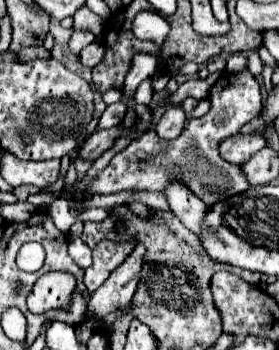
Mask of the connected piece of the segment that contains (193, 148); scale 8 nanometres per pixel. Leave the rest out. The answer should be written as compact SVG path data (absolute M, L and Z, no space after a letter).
M249 70L237 74L223 72L219 82L211 88L211 110L205 116L191 120L175 142L159 142L159 136L155 132L145 132L143 138L133 140L111 158L109 166L101 170L97 178L87 186L87 194L113 194L121 190L163 192L167 170L171 170L171 174L179 174L183 182L187 180L187 186L191 186L191 190L195 190L195 196L199 196L207 206L211 206L211 202L217 202L219 198L247 190L249 182L247 178L243 178L243 174L239 174L239 166L231 166L229 162L223 162L223 158L219 158L219 142L221 138L237 134L241 126L245 126L259 114L261 106L263 100L259 82Z

